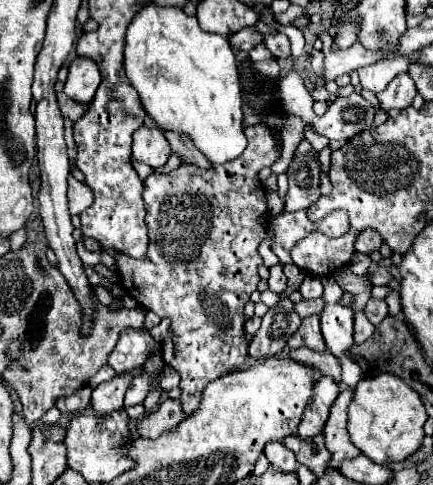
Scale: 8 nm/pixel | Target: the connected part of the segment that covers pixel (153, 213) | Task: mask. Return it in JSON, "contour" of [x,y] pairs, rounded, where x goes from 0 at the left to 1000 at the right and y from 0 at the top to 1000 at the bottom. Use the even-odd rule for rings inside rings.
{"contour":[[[605,254],[573,262],[568,287],[573,303],[550,328],[540,328],[540,336],[490,340],[485,348],[467,348],[448,336],[420,336],[397,357],[346,357],[333,369],[328,394],[346,489],[337,530],[314,538],[282,522],[263,526],[282,596],[365,654],[393,658],[397,724],[374,724],[374,740],[388,757],[416,769],[416,835],[430,856],[457,839],[457,823],[476,790],[554,761],[573,740],[559,641],[600,584],[596,551],[605,546],[605,530],[596,522],[596,505],[614,493],[619,464],[619,431],[610,414],[614,390],[596,373],[596,353],[605,344],[628,344],[642,320],[633,282]]]}

